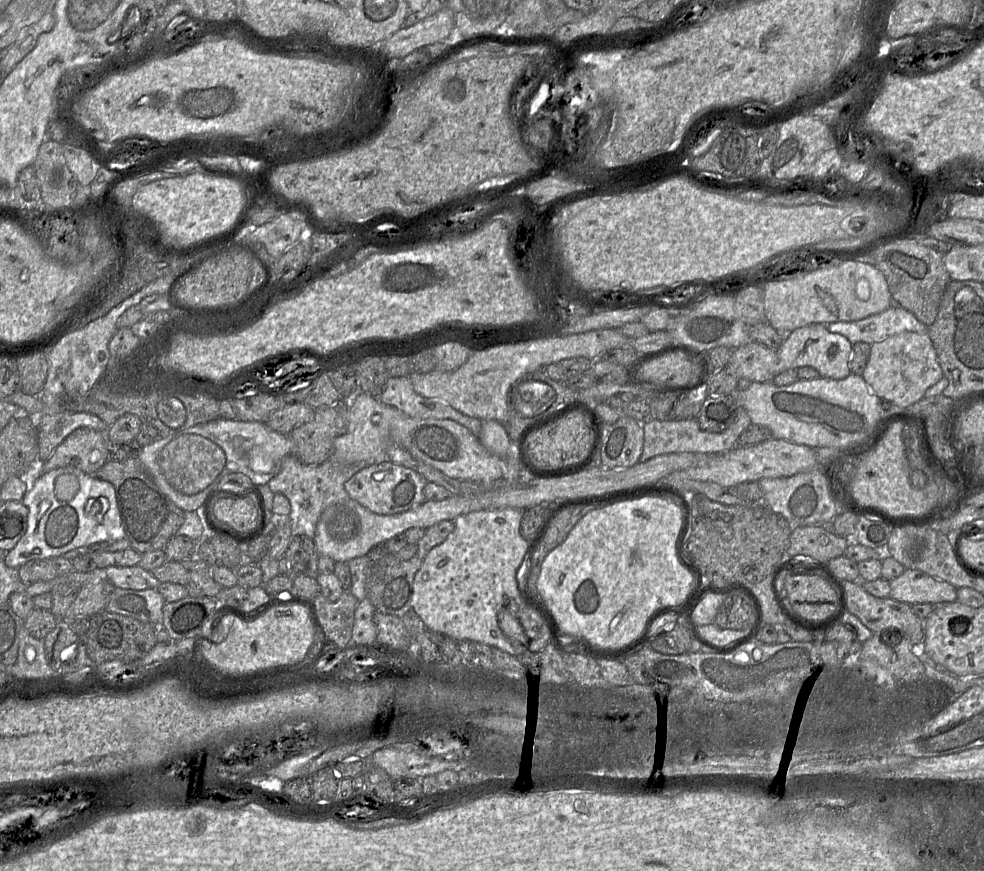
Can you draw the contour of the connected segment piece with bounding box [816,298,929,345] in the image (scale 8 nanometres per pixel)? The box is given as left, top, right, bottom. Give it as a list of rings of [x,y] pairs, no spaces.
[[[893,300],[892,305],[885,311],[878,314],[868,316],[864,319],[848,322],[833,323],[816,323],[823,324],[830,332],[845,336],[852,344],[857,342],[865,342],[870,345],[882,342],[891,336],[898,335],[902,332],[928,332],[929,327],[917,319],[910,311],[904,309],[900,304]]]

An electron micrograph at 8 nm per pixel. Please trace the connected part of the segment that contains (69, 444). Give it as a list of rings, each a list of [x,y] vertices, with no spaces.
[[[78,428],[59,444],[44,463],[43,473],[62,467],[76,467],[94,474],[109,460],[102,433],[91,428]]]

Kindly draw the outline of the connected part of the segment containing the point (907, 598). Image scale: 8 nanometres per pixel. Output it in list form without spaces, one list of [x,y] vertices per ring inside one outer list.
[[[905,569],[889,583],[890,597],[910,605],[917,603],[936,605],[957,601],[956,587],[917,569]]]

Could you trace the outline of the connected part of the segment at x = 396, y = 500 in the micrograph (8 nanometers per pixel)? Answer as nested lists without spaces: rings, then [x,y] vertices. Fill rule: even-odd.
[[[384,461],[358,471],[345,482],[344,488],[352,500],[373,513],[391,515],[422,504],[426,500],[423,491],[425,485],[425,479],[417,470]]]

